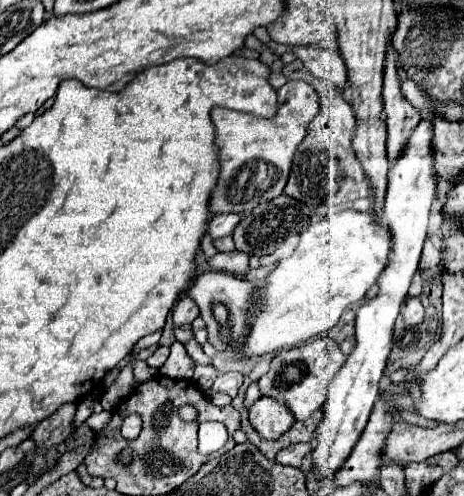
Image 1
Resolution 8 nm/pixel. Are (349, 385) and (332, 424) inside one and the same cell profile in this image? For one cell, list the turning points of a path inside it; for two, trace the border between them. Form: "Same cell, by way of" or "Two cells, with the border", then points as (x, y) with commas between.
Same cell, by way of (337, 405)

